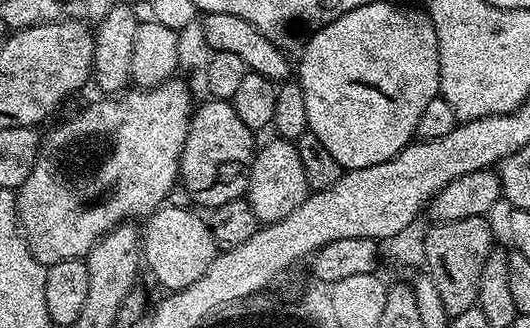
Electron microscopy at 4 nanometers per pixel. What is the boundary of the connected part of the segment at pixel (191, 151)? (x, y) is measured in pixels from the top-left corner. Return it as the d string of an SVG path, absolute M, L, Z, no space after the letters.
M207 99L203 106L196 108L191 115L189 131L185 139L185 147L179 156L179 176L181 184L189 191L192 202L196 206L207 205L208 210L216 209L221 203L229 203L233 199L243 197L247 192L247 181L251 177L251 165L257 152L256 134L245 123L241 123L241 115L237 115L231 101Z

